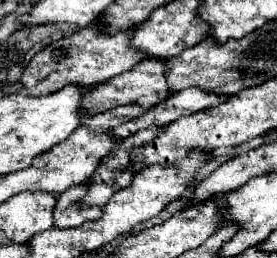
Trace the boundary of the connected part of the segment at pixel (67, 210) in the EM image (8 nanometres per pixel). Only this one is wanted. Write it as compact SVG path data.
M75 184L59 196L57 208L53 212L57 228L75 228L101 216L101 208L81 204L81 196L85 196L85 184Z

